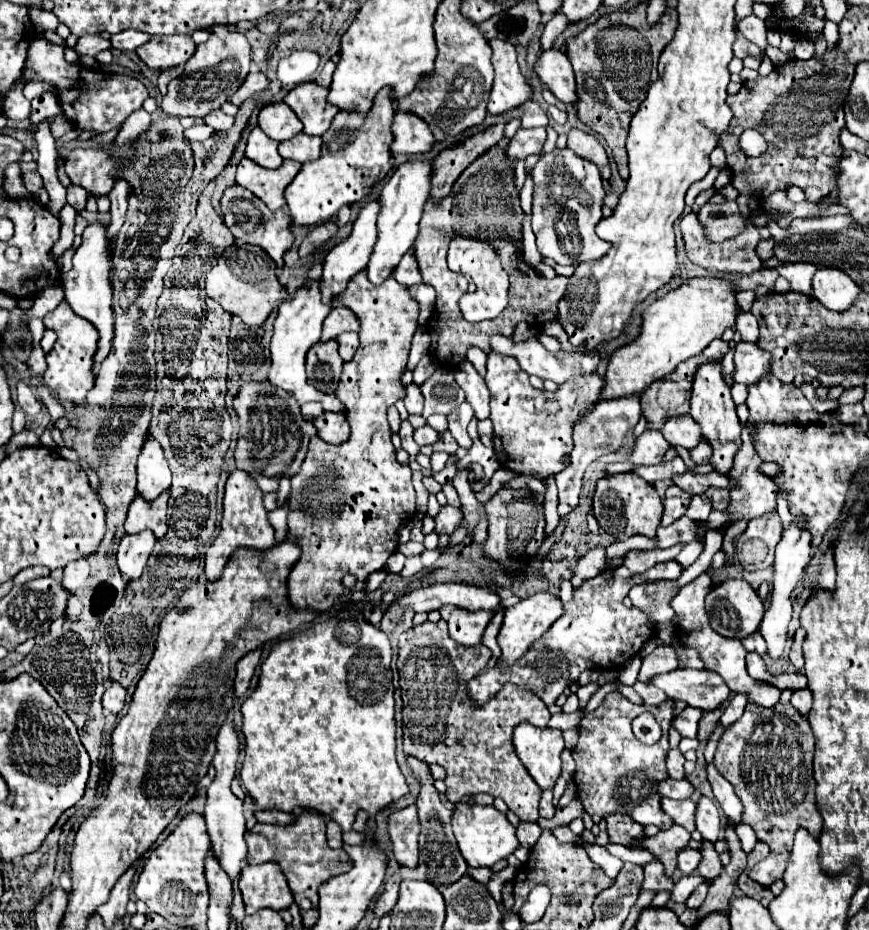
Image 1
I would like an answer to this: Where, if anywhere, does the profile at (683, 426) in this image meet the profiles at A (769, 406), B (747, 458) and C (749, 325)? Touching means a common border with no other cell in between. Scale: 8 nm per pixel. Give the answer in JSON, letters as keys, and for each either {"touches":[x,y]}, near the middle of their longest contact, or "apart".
{"A":"apart","B":"apart","C":"apart"}

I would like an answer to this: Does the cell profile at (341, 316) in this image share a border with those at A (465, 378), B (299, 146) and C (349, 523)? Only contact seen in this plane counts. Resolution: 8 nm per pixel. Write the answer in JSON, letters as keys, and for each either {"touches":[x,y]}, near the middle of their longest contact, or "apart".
{"A":"apart","B":"apart","C":{"touches":[351,311]}}

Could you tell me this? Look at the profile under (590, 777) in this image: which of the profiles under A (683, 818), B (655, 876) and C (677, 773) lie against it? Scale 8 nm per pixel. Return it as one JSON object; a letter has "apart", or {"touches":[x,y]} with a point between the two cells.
{"A":{"touches":[665,812]},"B":"apart","C":{"touches":[665,763]}}

